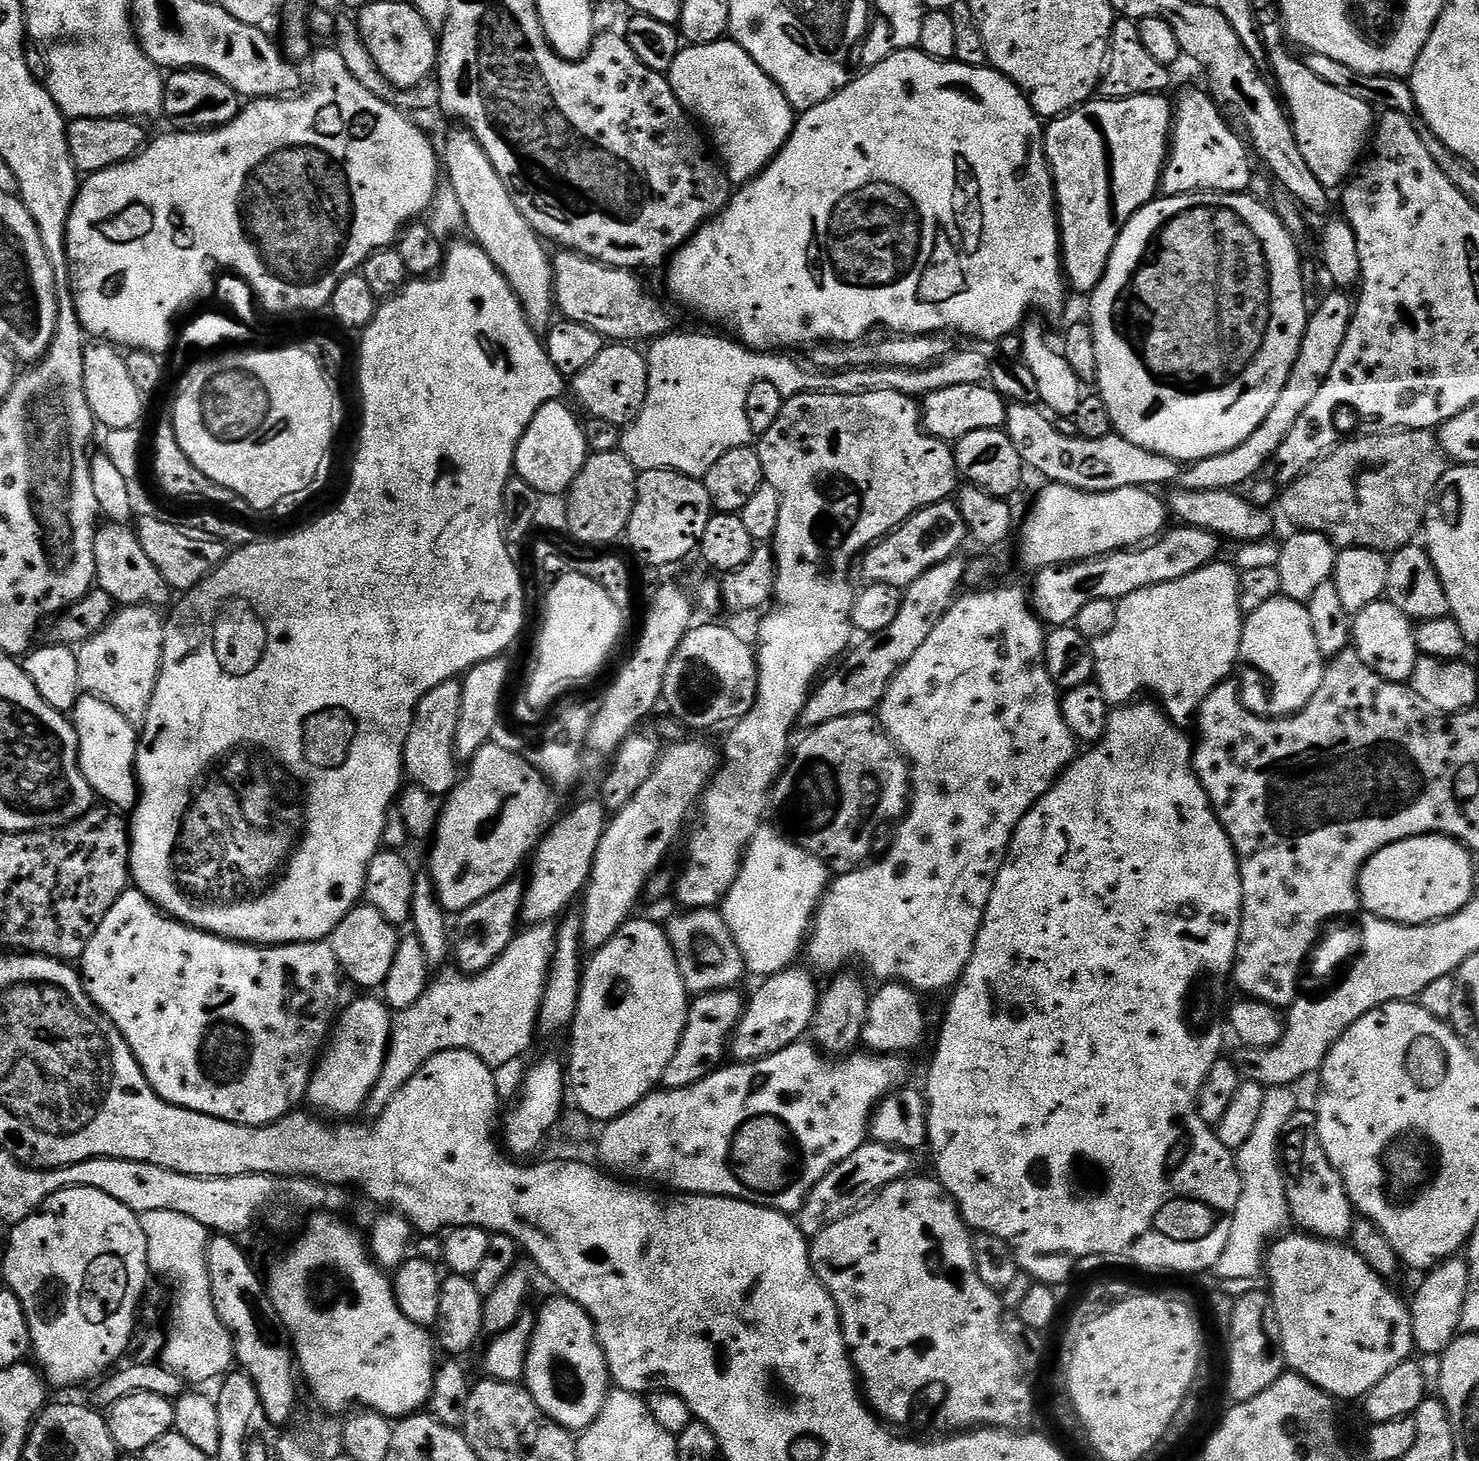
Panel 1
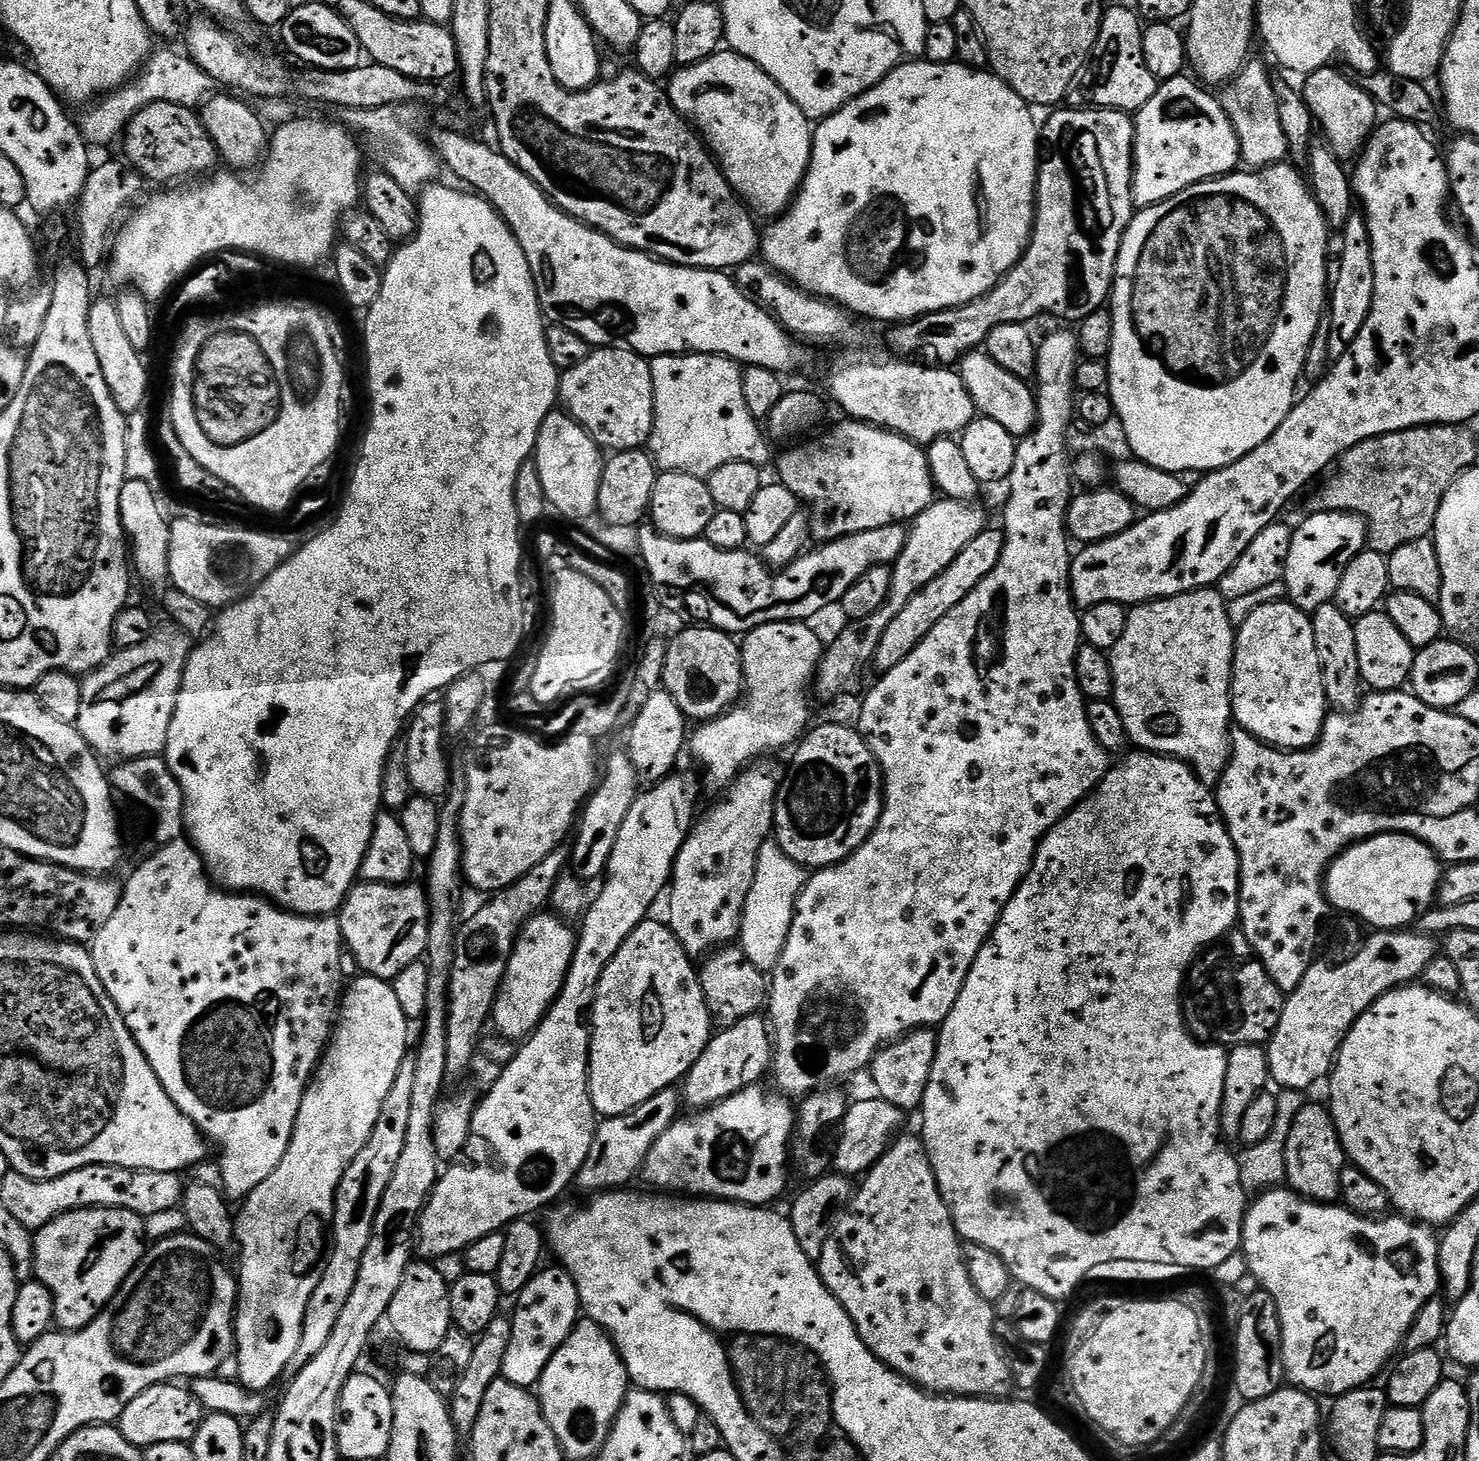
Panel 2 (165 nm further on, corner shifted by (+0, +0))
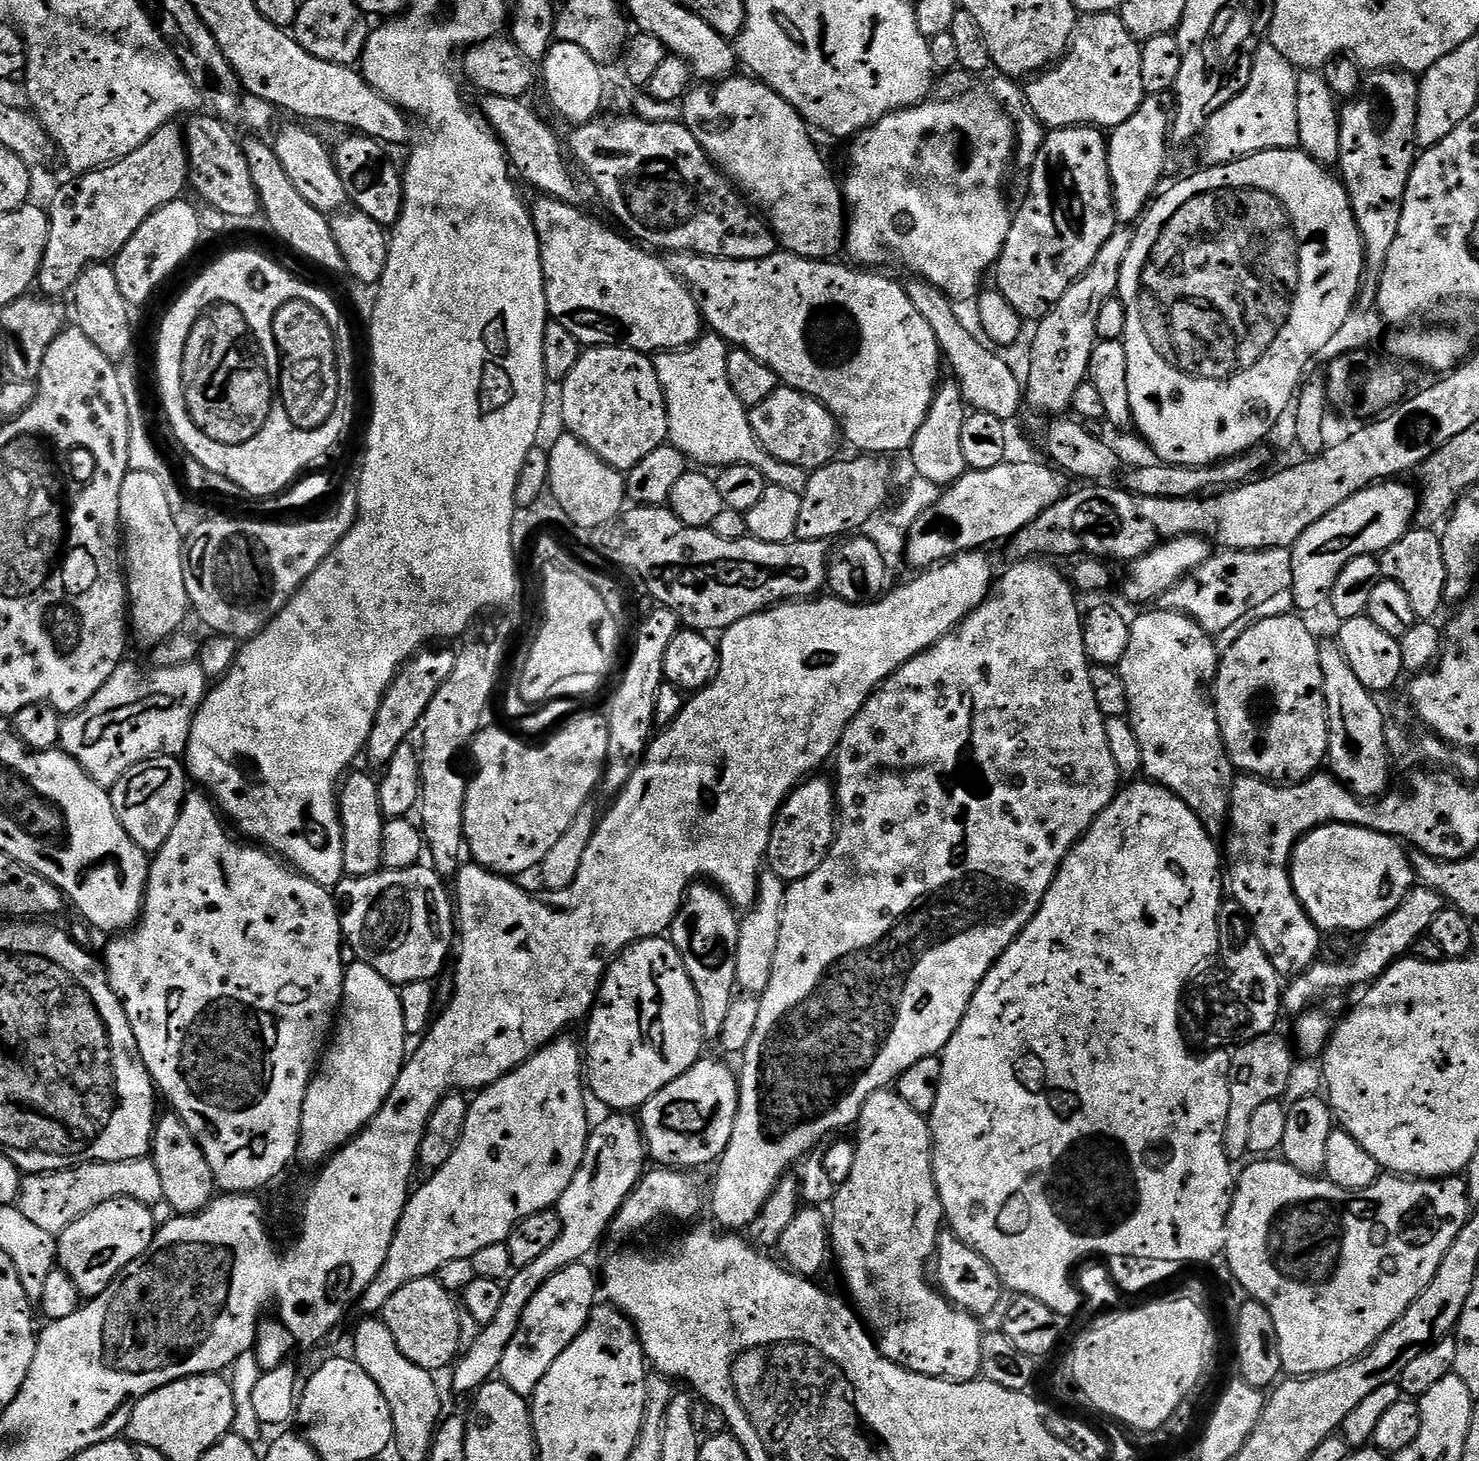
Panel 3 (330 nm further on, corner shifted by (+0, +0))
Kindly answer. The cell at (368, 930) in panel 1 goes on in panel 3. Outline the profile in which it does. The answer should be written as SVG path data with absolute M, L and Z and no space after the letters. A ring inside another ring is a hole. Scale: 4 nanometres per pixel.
M431 866L381 870L369 876L349 876L341 880L334 889L340 910L340 930L347 947L356 951L355 959L374 966L382 978L397 986L423 980L435 981L448 955L449 960L453 955L454 937L458 932L454 900L449 885L447 888L444 884L447 884L445 877L439 876Z

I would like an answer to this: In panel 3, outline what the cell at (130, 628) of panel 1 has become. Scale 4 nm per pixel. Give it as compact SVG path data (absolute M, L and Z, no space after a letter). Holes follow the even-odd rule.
M125 662L119 664L114 670L114 674L86 702L86 706L80 712L73 712L60 725L59 747L68 755L75 758L103 788L111 790L135 764L141 764L144 760L149 760L151 756L175 756L183 757L188 748L190 738L190 726L192 719L196 717L196 711L208 694L210 681L207 674L202 670L199 662L193 662L186 666L174 666L173 668L152 668L143 672L136 664Z

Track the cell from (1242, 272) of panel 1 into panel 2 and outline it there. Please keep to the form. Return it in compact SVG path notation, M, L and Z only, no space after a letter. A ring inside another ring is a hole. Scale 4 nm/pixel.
M1288 162L1271 164L1269 168L1237 170L1229 172L1226 176L1215 176L1213 180L1203 180L1194 186L1190 186L1186 190L1182 190L1178 194L1174 194L1174 198L1170 198L1161 204L1151 204L1149 208L1139 209L1139 211L1133 215L1131 222L1128 224L1128 229L1124 232L1124 241L1120 244L1120 253L1116 259L1116 278L1112 281L1110 311L1112 313L1112 321L1114 322L1114 342L1110 346L1110 354L1106 361L1108 368L1106 391L1112 398L1114 415L1122 420L1122 425L1126 428L1126 436L1129 439L1129 444L1132 447L1132 455L1135 459L1146 462L1150 466L1158 466L1158 470L1166 470L1167 472L1175 472L1177 474L1185 474L1184 472L1207 474L1219 468L1230 466L1234 462L1238 462L1250 450L1262 446L1262 442L1266 442L1266 438L1270 438L1274 434L1274 430L1278 430L1278 426L1282 426L1286 414L1290 414L1292 405L1295 404L1298 399L1296 383L1302 380L1302 377L1305 375L1304 363L1307 360L1307 352L1310 350L1315 330L1318 328L1319 319L1322 318L1322 312L1326 309L1326 305L1330 299L1328 232L1330 233L1328 217L1324 216L1318 206L1318 202L1312 197L1312 189L1307 179L1302 175L1299 167L1295 167Z

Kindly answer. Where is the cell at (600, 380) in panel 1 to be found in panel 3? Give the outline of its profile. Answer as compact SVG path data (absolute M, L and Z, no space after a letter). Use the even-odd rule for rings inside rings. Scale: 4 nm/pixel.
M592 346L587 350L581 351L578 358L578 366L574 366L574 370L570 370L570 374L559 385L560 392L560 416L564 419L564 424L571 435L579 438L582 443L594 454L598 454L598 458L602 458L611 468L616 468L621 474L627 474L631 468L638 466L638 462L642 462L642 458L646 458L646 454L658 450L658 446L662 446L668 440L668 411L666 410L666 398L662 386L658 382L658 374L656 373L656 365L651 355L643 352L636 352L633 348L623 346Z

